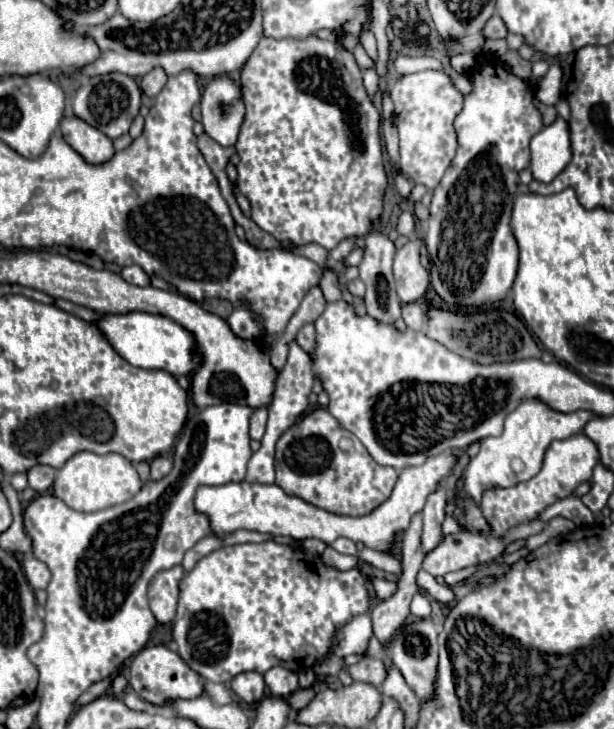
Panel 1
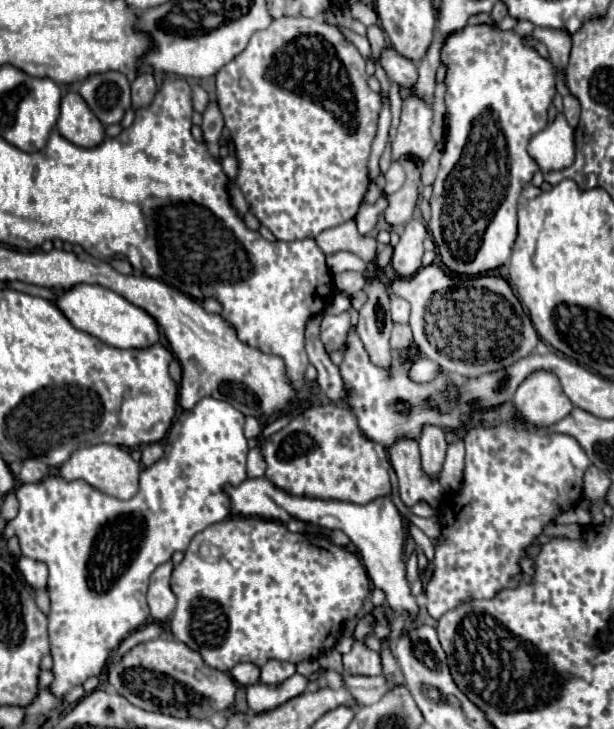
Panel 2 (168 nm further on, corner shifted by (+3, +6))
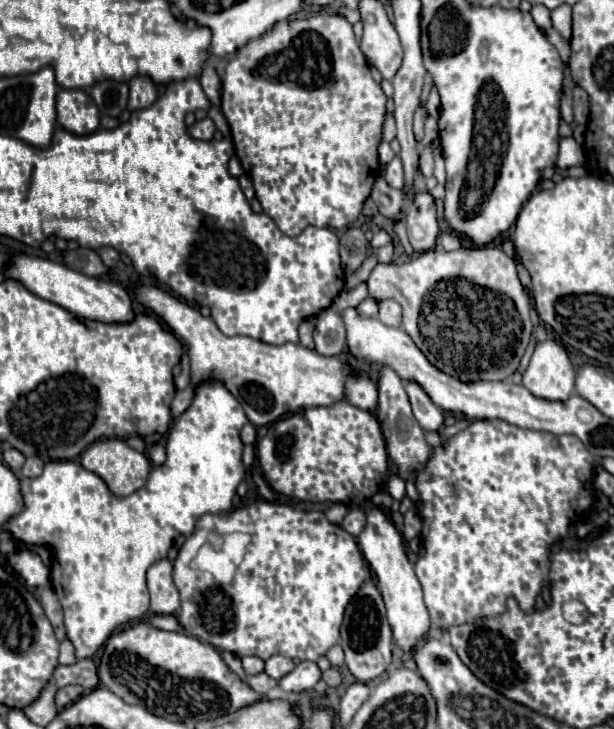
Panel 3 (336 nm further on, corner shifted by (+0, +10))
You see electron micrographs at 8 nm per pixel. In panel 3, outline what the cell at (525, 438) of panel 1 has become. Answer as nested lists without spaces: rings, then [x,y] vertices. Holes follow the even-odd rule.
[[[554,340],[540,342],[522,376],[522,384],[536,398],[564,402],[574,392],[574,372],[566,350]]]

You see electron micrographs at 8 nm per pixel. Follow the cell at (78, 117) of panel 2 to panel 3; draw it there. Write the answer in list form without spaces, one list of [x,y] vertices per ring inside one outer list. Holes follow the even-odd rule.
[[[58,90],[56,112],[58,124],[72,134],[86,136],[100,128],[98,108],[86,90]]]

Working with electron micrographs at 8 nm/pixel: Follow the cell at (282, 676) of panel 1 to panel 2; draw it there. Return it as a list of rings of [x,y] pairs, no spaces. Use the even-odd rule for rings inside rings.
[[[269,660],[261,668],[261,682],[263,684],[279,684],[287,680],[289,676],[295,674],[295,666],[289,662],[279,662],[279,660]]]

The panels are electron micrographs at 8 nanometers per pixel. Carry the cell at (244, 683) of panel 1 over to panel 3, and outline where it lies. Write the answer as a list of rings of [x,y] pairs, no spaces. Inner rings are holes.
[[[246,656],[246,658],[242,658],[242,666],[244,666],[244,672],[248,676],[264,672],[264,660],[260,660],[258,656]]]

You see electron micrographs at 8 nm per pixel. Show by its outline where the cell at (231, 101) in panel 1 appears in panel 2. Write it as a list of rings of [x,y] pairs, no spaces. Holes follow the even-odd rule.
[[[211,102],[207,106],[207,110],[203,112],[201,130],[203,130],[203,138],[205,138],[209,152],[213,156],[219,156],[219,138],[221,138],[221,130],[223,130],[223,114],[215,102]]]

